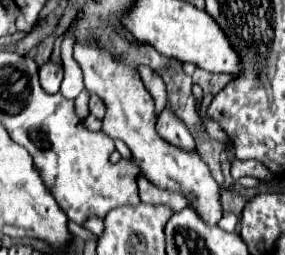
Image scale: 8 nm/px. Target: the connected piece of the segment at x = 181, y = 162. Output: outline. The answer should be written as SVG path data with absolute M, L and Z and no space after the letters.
M78 43L74 45L74 59L84 71L84 85L90 93L96 93L104 105L106 115L102 119L102 133L112 139L120 139L132 151L140 167L140 175L146 177L152 185L164 191L180 193L190 201L190 209L196 211L202 221L210 227L216 227L222 219L222 205L220 205L220 185L212 179L204 161L196 155L188 155L186 151L176 151L176 147L164 143L160 135L156 135L156 117L154 117L154 99L146 91L144 83L136 67L116 63L110 53L96 47L94 43Z

